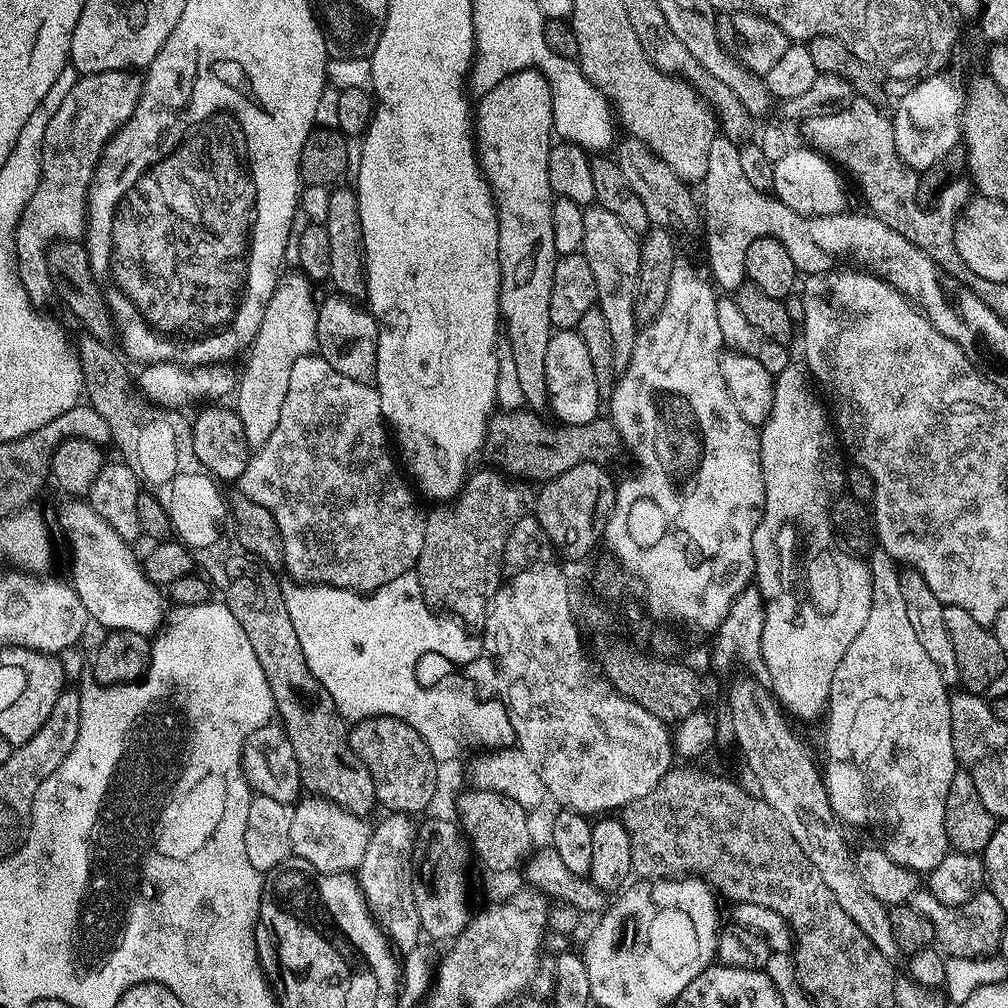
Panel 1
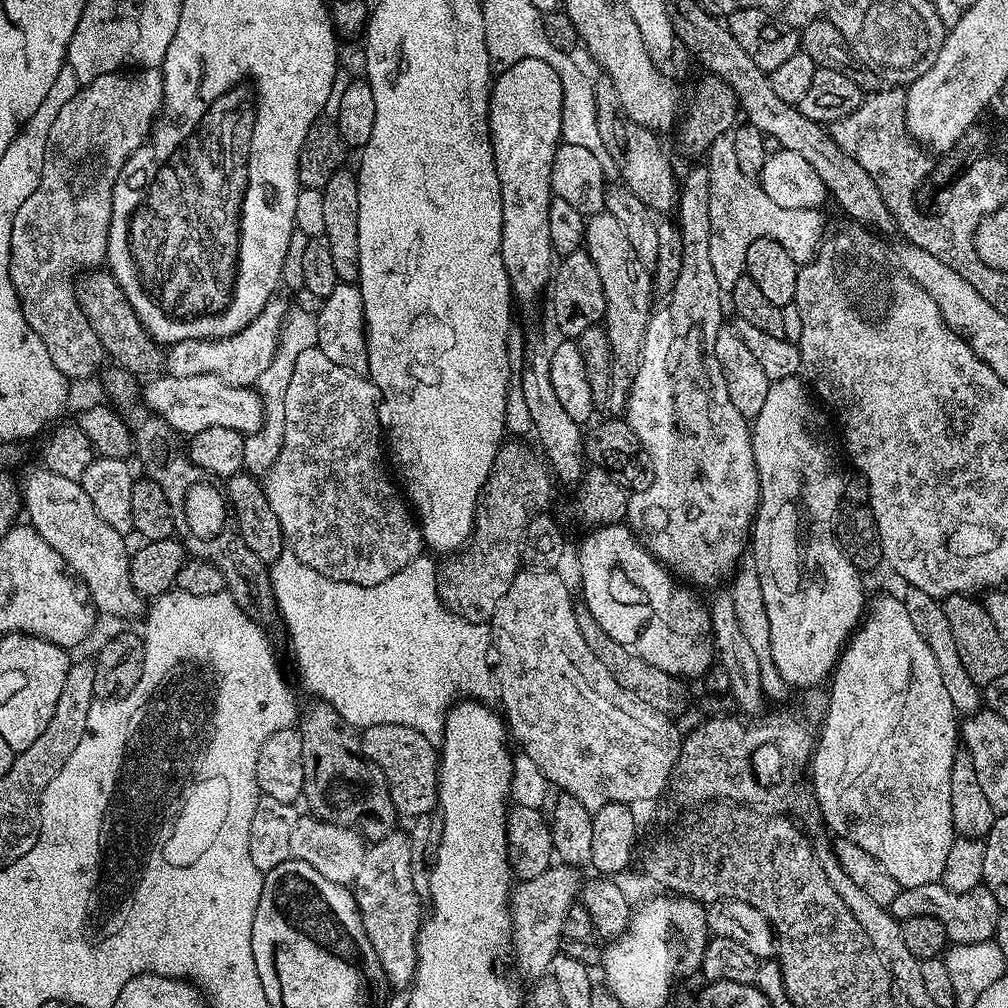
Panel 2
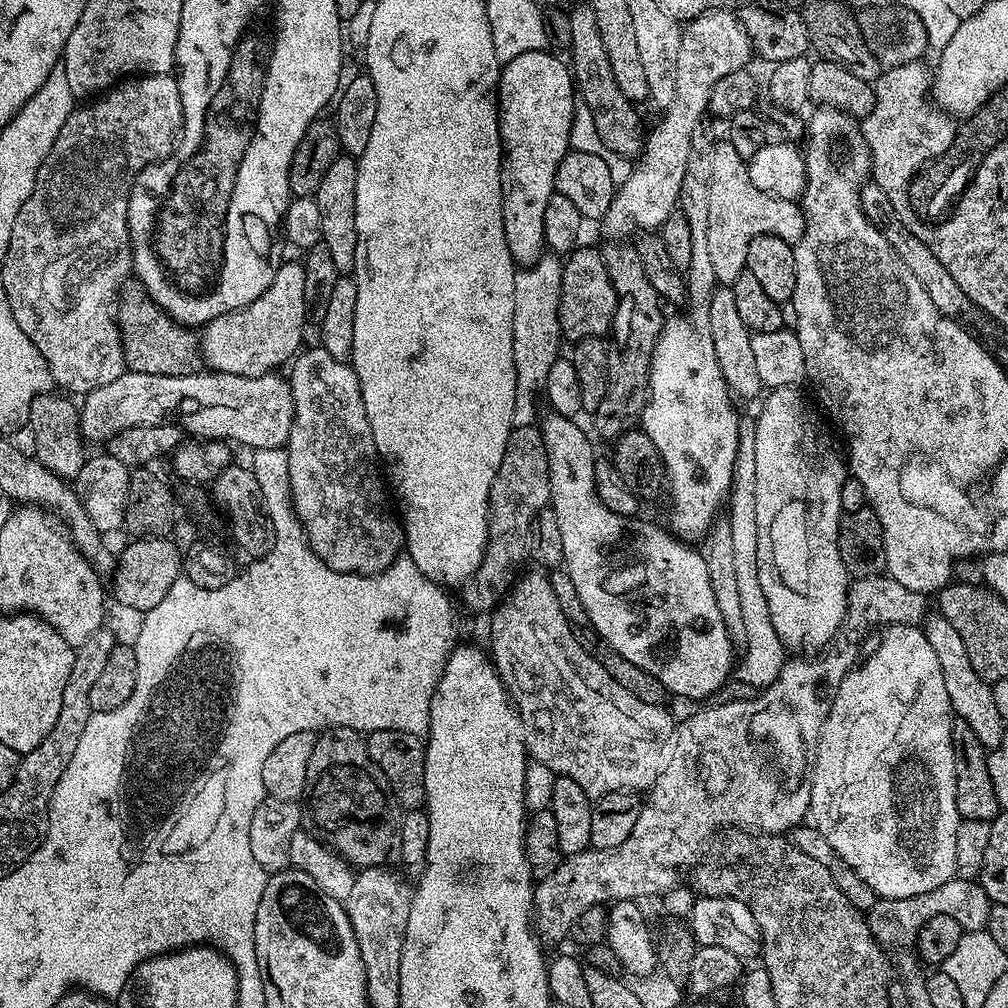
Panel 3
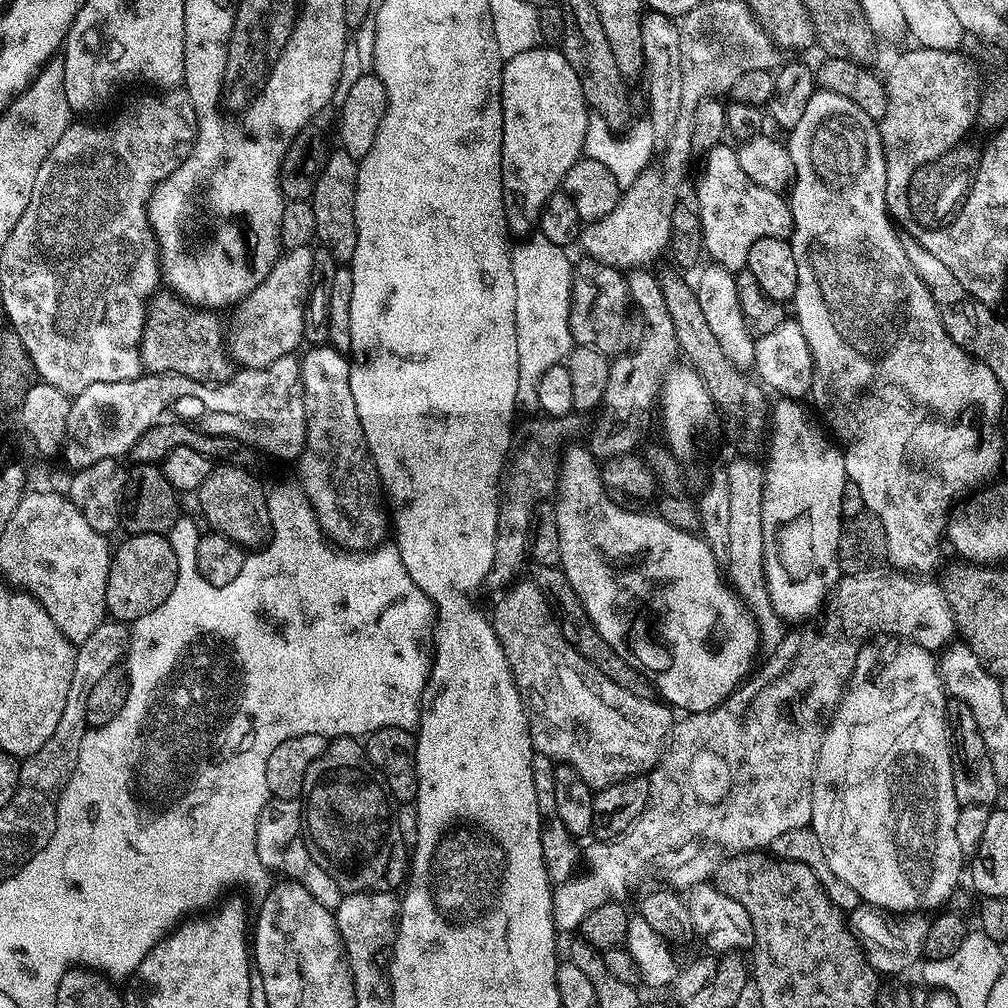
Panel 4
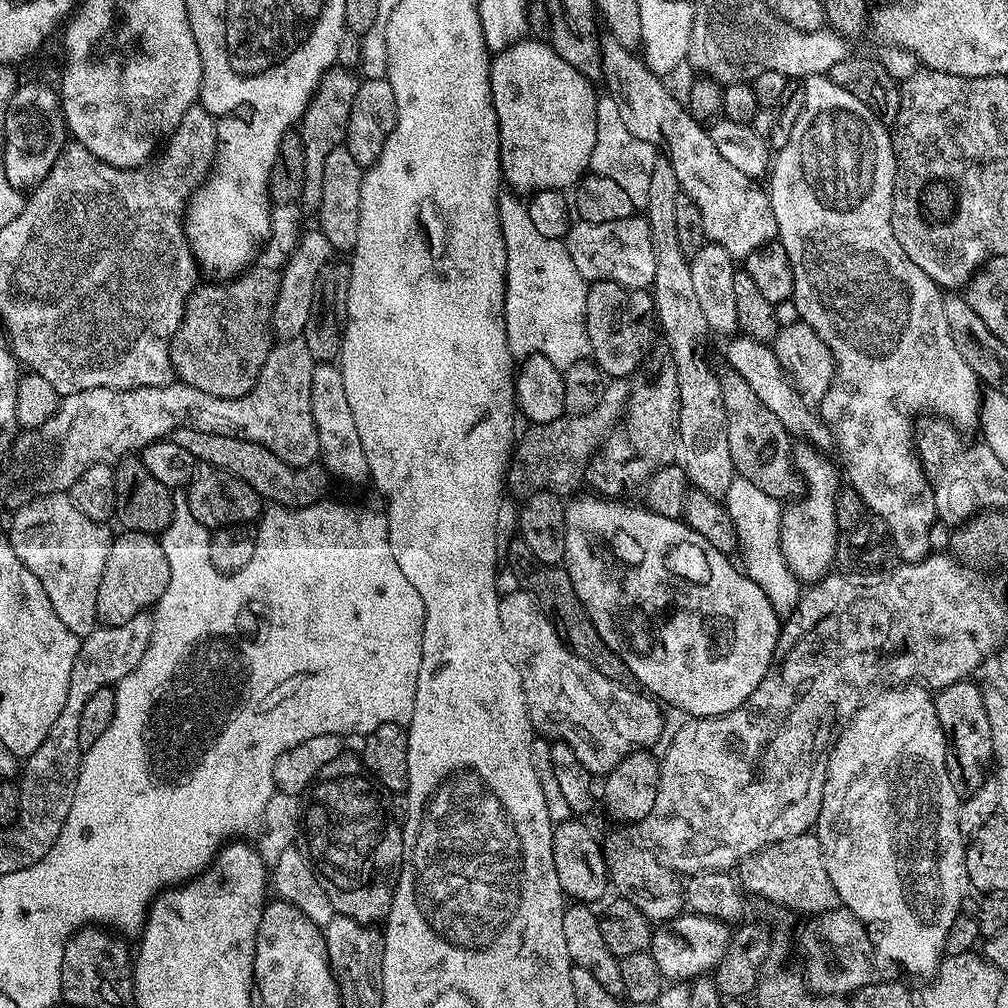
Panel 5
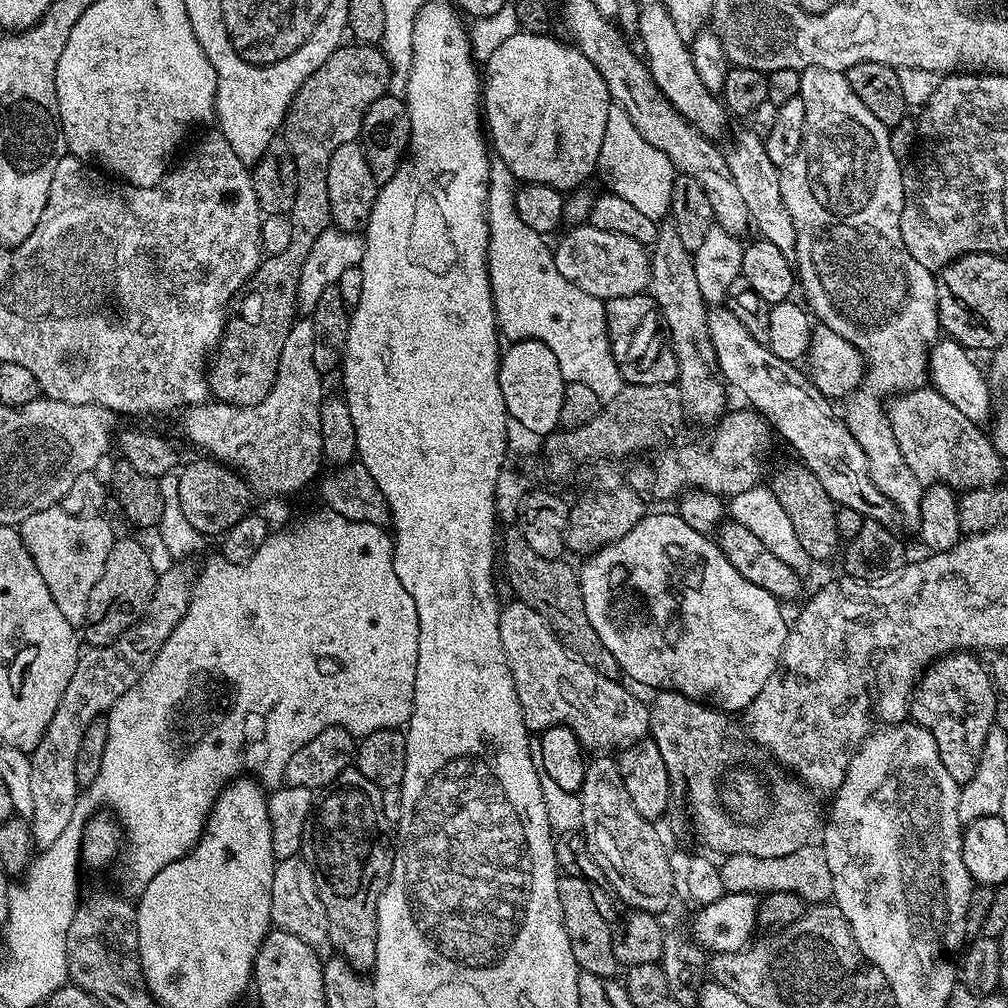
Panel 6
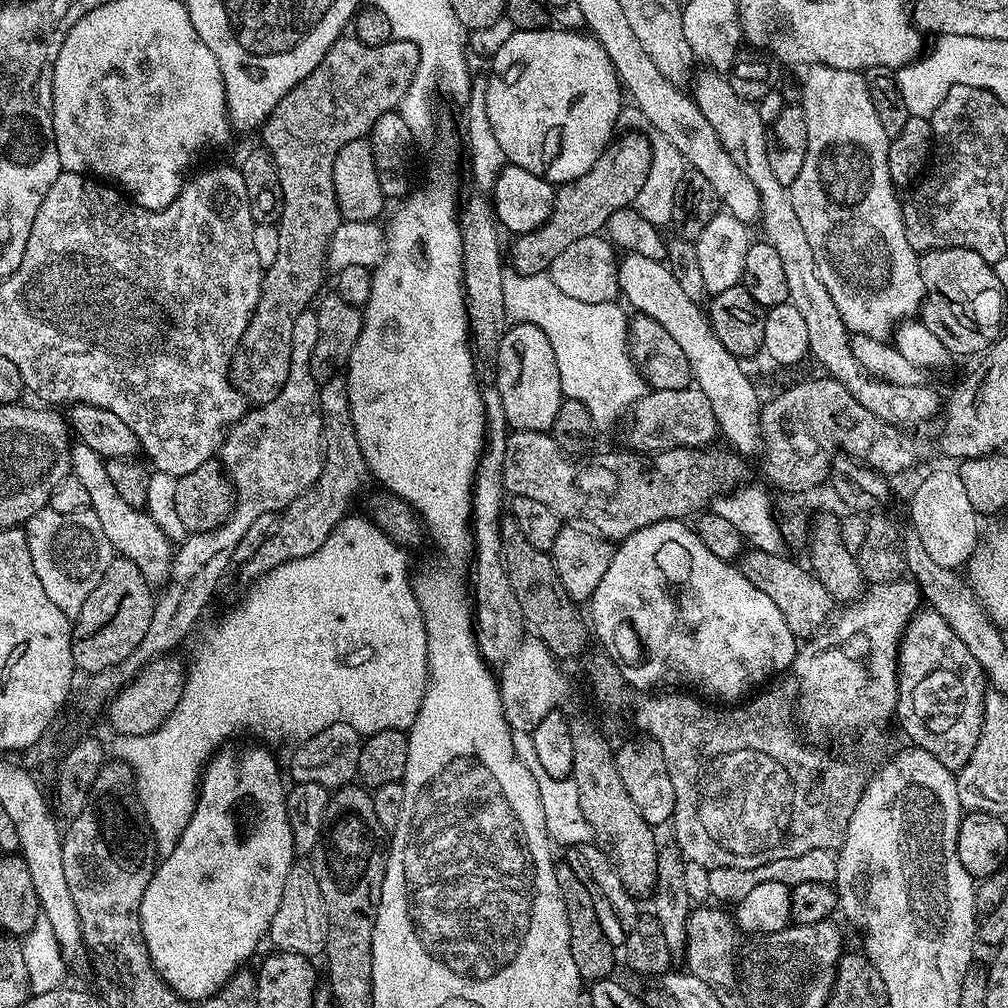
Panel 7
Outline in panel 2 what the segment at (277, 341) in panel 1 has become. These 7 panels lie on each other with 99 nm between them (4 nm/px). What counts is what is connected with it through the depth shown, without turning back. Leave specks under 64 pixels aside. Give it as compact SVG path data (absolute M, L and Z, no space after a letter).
M289 307L284 315L280 330L279 344L273 361L261 376L257 378L254 391L260 395L262 419L260 429L244 436L244 466L243 471L249 474L263 474L274 466L274 458L278 458L280 447L284 444L286 430L286 386L290 386L290 374L294 374L294 362L298 362L298 354L302 350L316 347L316 317L304 308Z

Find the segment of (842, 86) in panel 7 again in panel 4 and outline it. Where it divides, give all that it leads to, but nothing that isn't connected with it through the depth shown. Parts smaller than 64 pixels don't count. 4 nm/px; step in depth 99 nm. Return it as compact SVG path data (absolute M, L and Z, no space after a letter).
M818 90L810 98L810 103L806 105L805 112L802 113L802 119L798 121L798 126L794 126L787 133L788 140L786 139L786 147L790 156L790 162L792 163L792 183L790 185L790 193L787 197L788 208L792 211L792 234L790 237L790 243L794 250L794 262L798 265L798 290L796 291L796 298L794 301L794 307L796 307L796 313L794 313L794 319L798 326L802 328L802 334L805 335L806 342L809 343L809 350L813 355L813 382L812 389L810 391L810 399L816 403L815 411L822 417L824 415L823 423L831 429L833 433L836 432L856 432L856 437L849 442L848 448L843 449L844 465L846 466L846 474L849 480L854 482L854 486L858 486L858 490L862 490L862 502L864 503L867 511L875 514L877 518L882 522L882 526L886 526L886 546L888 547L888 559L891 567L896 570L903 570L905 573L912 574L928 574L932 567L936 564L936 555L940 552L940 540L942 544L942 537L946 532L946 521L950 515L950 503L952 496L956 495L960 490L966 488L971 489L984 472L996 472L1000 468L1000 463L1004 460L1004 438L1000 434L1000 415L1004 412L1004 400L1006 400L1006 393L1004 393L998 386L998 380L994 378L994 374L991 373L990 368L985 364L979 364L979 362L971 356L969 352L963 352L961 348L954 343L950 338L950 334L946 334L946 330L942 326L942 318L938 314L936 309L936 303L934 298L930 294L930 290L922 282L922 278L918 278L918 274L914 270L914 266L910 266L910 258L906 254L904 249L904 242L901 233L898 231L897 225L894 223L891 216L887 212L886 206L886 164L887 158L884 156L883 140L880 137L880 126L877 121L870 118L870 114L866 114L866 110L861 110L858 106L854 106L854 102L850 102L850 98L842 98L842 94L834 94L833 92L825 92Z

